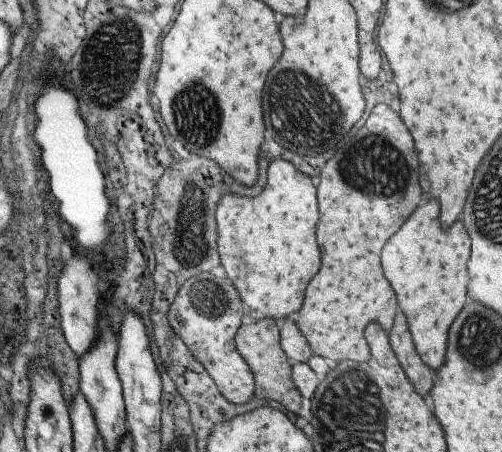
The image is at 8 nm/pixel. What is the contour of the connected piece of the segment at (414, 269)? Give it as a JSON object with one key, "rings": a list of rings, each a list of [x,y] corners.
{"rings":[[[431,198],[423,206],[415,208],[415,212],[405,220],[405,224],[401,224],[401,228],[391,236],[391,240],[383,244],[383,250],[381,250],[381,266],[383,266],[385,280],[391,284],[397,296],[399,308],[407,318],[411,340],[421,362],[433,373],[441,368],[445,360],[449,326],[465,304],[465,286],[467,286],[465,260],[469,258],[469,236],[463,224],[457,220],[447,230],[441,230],[437,218],[439,218],[439,204],[435,198]]]}

